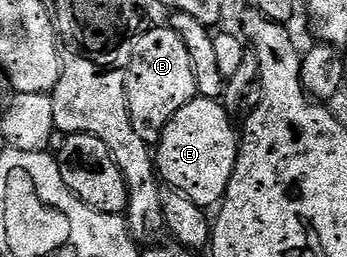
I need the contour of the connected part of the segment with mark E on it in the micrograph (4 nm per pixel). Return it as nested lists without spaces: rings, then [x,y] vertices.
[[[196,95],[173,114],[153,152],[160,181],[185,194],[204,210],[214,209],[222,201],[239,157],[241,136],[236,125],[235,128],[231,125],[230,115],[219,100]]]

